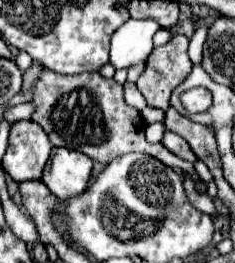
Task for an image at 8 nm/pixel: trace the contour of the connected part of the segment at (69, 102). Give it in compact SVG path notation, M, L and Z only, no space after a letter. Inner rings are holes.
M33 63L33 67L27 69L23 75L21 91L27 89L33 89L35 113L31 119L43 127L49 139L65 139L67 149L81 151L93 161L99 161L103 165L131 151L153 155L155 159L173 167L175 171L191 173L193 179L197 181L197 189L205 191L205 185L199 181L193 163L187 163L177 155L173 155L171 151L167 151L163 145L151 145L145 139L145 123L139 111L125 103L123 85L119 85L115 79L105 79L101 73L63 77L63 75L53 75L49 69L39 67L39 63Z

